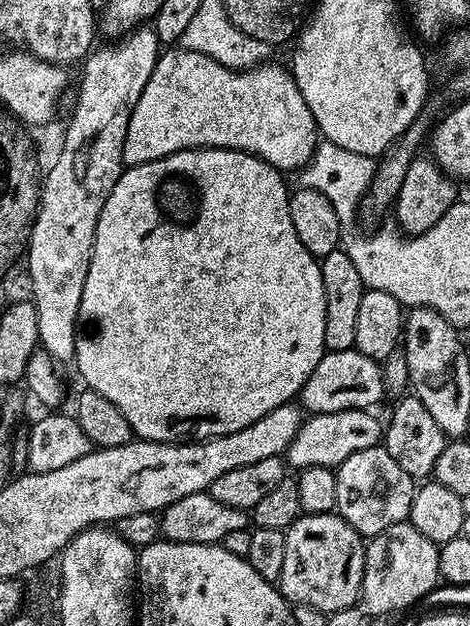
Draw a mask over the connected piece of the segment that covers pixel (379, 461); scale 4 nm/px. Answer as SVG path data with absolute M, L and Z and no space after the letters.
M385 445L364 448L364 452L352 452L348 460L336 467L336 512L345 522L352 524L358 534L371 539L386 532L392 525L409 519L415 489L415 479L410 478L408 472L404 472L404 468L400 468L396 460L392 460L392 456L388 456Z

